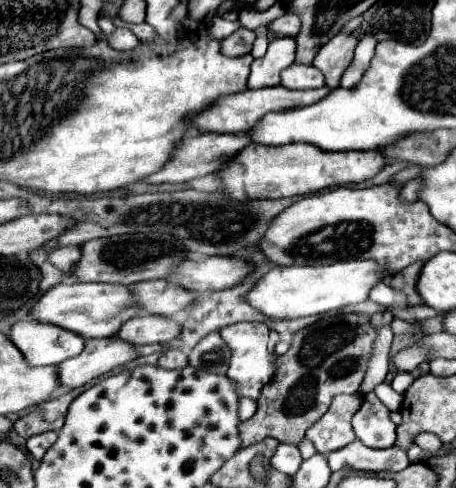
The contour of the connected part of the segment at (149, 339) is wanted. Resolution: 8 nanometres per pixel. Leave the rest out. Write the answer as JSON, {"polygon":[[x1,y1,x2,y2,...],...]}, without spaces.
{"polygon":[[139,316,127,322,123,330,119,330,117,338,123,338,131,344,155,344,155,342,169,342,177,338,181,332,181,324,175,320,169,320,165,316]]}

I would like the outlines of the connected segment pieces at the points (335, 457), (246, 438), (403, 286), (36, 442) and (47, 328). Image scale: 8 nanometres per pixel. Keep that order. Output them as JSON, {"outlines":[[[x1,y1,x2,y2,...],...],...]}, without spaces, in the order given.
{"outlines":[[[359,440,351,442,341,450,329,452,327,462,333,472,343,468,361,472,383,472,383,470,399,472,411,464,407,458,407,450,401,446,393,446,387,450,373,450,361,444]],[[337,314,299,330,291,342,289,352,277,358,275,378,263,388,255,416,237,426,241,448,257,444,265,438,275,438,279,442,297,446,305,438,307,428,313,426,327,412,327,408,331,406,331,400,337,394,355,394,359,390,359,384,367,370,367,360,371,358,375,336,377,336,377,330,369,322,369,316,363,316,363,314]],[[415,262,415,264,411,264,411,266,407,266,407,268,403,268,401,272,397,272,393,278,391,278,391,286,395,286,397,290,403,290,405,294,407,294,407,298,409,298,409,302,411,302,411,306,417,306,417,304,423,304,423,300,421,300,421,296,419,296,419,292,417,292,417,274,419,274,419,270,421,270,421,262]],[[43,432,43,434,31,436,31,438,27,438,27,450,31,452,31,456,35,460,41,462,41,458,55,444,55,440,57,440,57,432]],[[37,320,17,322,9,338,23,350,23,356,31,366,61,364,63,360,81,354,85,348,85,340,79,334]]]}

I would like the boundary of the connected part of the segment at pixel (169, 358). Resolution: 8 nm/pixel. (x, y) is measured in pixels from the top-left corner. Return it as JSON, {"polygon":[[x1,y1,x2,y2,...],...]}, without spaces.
{"polygon":[[169,348,165,350,161,356,159,356,159,362,157,362,161,368,167,368,167,370,177,370,177,368,185,368,187,366,187,356,177,350,177,348]]}

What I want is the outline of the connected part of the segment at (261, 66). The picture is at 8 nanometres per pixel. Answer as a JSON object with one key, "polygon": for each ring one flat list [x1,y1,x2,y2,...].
{"polygon":[[275,38,269,42,267,54,253,62,249,88,279,86,281,72,295,60,295,38]]}

